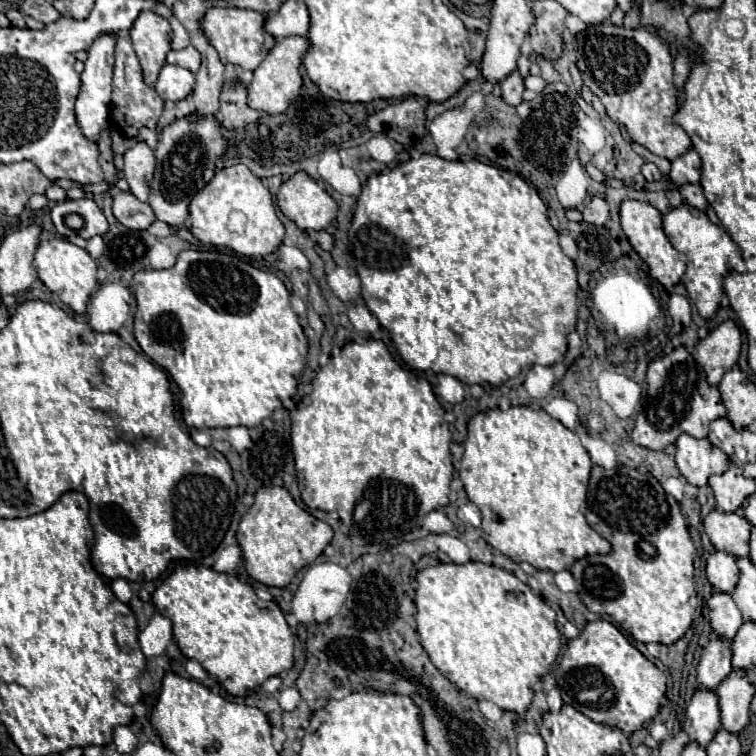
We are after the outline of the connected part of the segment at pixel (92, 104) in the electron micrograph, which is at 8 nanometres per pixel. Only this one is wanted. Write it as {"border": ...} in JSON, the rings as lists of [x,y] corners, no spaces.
{"border":[[[100,34],[90,50],[88,50],[88,60],[84,62],[86,68],[82,72],[82,90],[76,100],[76,118],[82,128],[82,132],[98,142],[100,132],[106,128],[108,120],[108,106],[110,106],[110,92],[112,92],[112,68],[114,68],[114,46],[116,46],[118,34]]]}

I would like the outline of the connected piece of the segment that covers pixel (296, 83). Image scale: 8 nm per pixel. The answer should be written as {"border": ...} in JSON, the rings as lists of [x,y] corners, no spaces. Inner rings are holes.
{"border":[[[288,36],[278,38],[274,50],[266,56],[266,60],[254,70],[254,80],[250,82],[248,90],[248,106],[254,110],[262,110],[266,114],[282,114],[290,106],[290,102],[300,94],[302,88],[302,60],[310,48],[308,38],[302,36]]]}

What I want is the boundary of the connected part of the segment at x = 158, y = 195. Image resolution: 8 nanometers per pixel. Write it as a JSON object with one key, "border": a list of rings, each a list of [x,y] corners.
{"border":[[[188,114],[184,118],[176,118],[170,122],[158,140],[156,154],[156,172],[150,182],[150,200],[154,214],[158,220],[170,224],[170,226],[182,226],[190,212],[188,204],[190,198],[198,192],[198,186],[206,186],[210,178],[216,172],[216,162],[222,158],[222,154],[228,150],[228,140],[224,138],[218,120],[210,116],[198,118],[196,114]]]}

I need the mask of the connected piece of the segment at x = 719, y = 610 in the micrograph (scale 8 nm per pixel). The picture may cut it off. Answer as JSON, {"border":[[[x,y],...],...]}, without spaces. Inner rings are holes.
{"border":[[[714,592],[712,598],[708,600],[708,610],[710,610],[712,632],[718,634],[718,638],[732,640],[736,636],[738,628],[744,624],[742,614],[730,594]]]}

